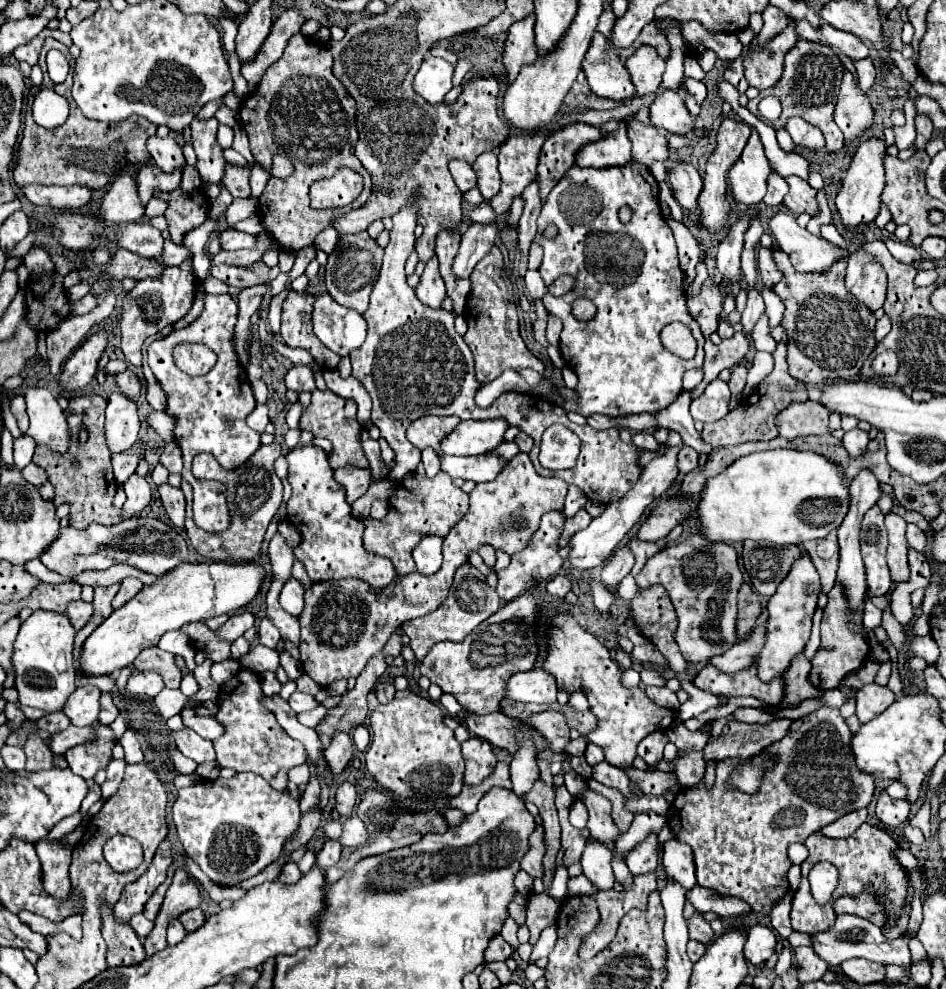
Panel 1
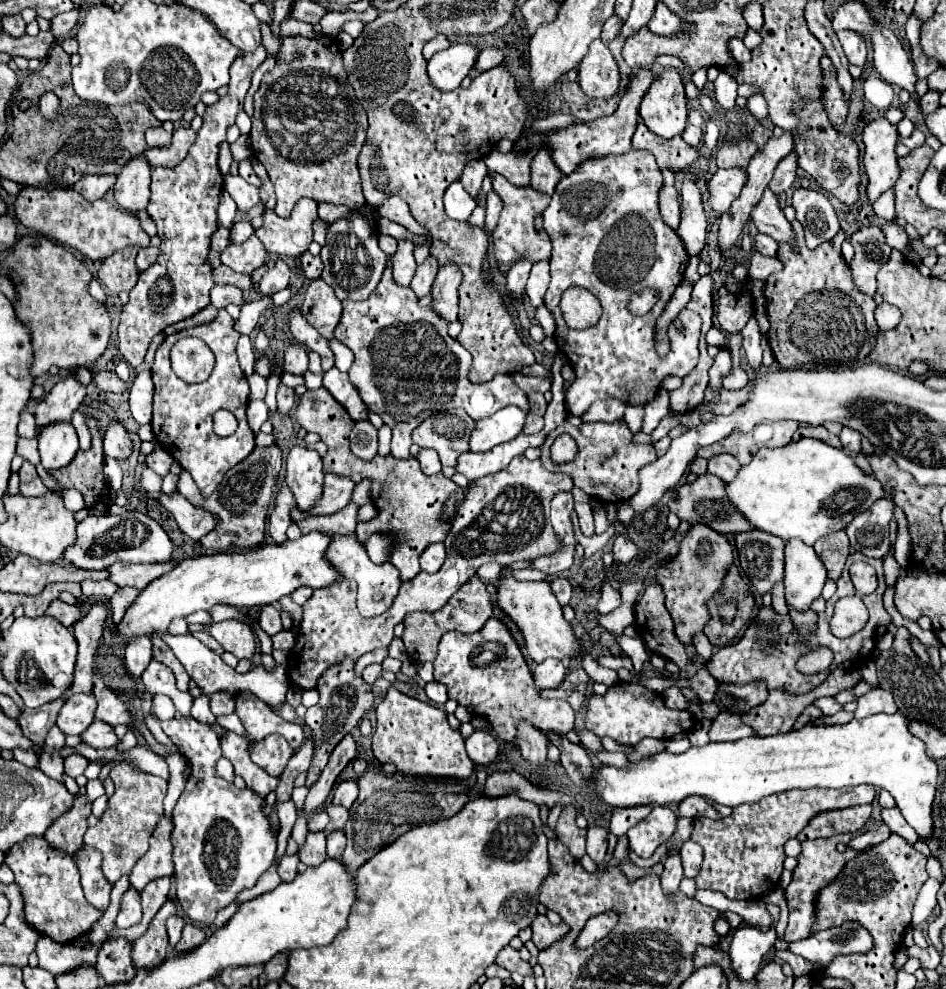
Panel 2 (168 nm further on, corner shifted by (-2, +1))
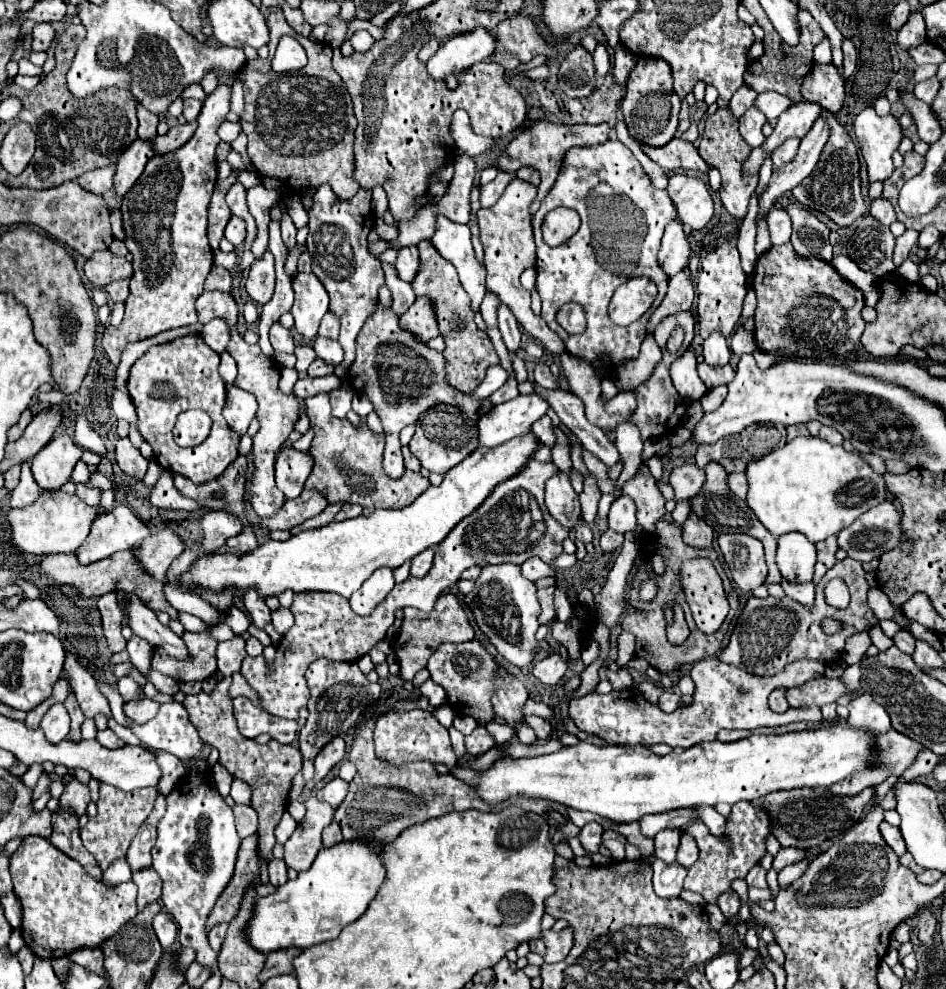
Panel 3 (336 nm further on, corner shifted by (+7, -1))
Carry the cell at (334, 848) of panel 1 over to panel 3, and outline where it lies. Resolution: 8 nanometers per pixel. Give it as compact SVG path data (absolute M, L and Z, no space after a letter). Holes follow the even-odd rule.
M332 821L332 823L324 829L322 841L324 841L324 847L332 847L332 845L336 845L336 843L342 841L342 829L340 829L340 825L338 825L336 821Z

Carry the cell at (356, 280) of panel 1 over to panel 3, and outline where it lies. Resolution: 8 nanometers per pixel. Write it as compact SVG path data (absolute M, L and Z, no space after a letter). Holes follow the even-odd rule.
M328 183L316 187L312 195L312 207L308 209L308 253L312 257L312 273L322 281L330 295L330 311L338 315L342 333L338 335L340 345L344 347L344 361L336 367L336 375L340 379L348 377L348 367L354 363L354 343L358 331L366 323L366 319L374 313L374 305L378 303L378 289L384 285L384 271L376 257L368 253L368 233L372 229L372 221L358 211L358 201L370 199L370 191L360 189L352 199L338 199Z

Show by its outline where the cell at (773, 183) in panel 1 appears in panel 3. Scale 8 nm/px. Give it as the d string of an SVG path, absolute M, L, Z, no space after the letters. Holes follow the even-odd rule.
M786 139L786 143L782 143L782 147L776 147L776 151L772 151L772 161L774 167L782 167L786 163L790 163L798 151L800 139Z

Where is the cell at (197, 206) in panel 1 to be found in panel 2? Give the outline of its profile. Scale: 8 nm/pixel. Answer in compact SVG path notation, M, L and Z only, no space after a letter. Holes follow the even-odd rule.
M259 45L259 49L255 49L255 53L243 53L241 51L241 55L231 65L229 93L225 97L221 97L215 105L207 107L207 111L203 115L203 127L199 129L197 139L195 139L193 147L189 149L187 157L173 169L163 169L163 167L153 169L151 201L147 205L147 211L155 219L157 229L159 229L159 237L163 239L163 243L161 243L159 261L153 267L139 273L137 285L129 291L129 303L121 311L121 321L119 321L119 329L117 329L119 331L119 351L131 367L137 367L143 363L149 341L157 333L161 333L165 327L169 327L181 319L195 315L197 311L201 311L209 303L209 291L213 287L213 279L211 279L211 267L205 263L205 257L209 253L211 235L217 229L217 205L219 205L219 195L223 189L223 175L219 173L219 167L217 167L219 143L225 141L225 129L229 125L233 125L237 113L243 111L243 99L245 99L245 93L249 89L251 75L265 61L265 57L267 57L267 51L263 45Z

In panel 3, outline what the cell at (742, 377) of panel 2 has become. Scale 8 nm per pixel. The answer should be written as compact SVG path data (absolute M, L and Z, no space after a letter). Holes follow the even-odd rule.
M698 363L698 375L708 389L714 389L718 385L728 385L734 379L734 369L730 365L710 367L708 363Z

